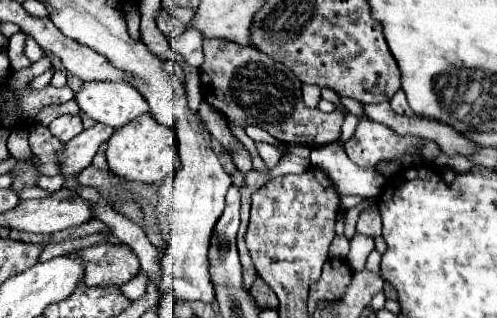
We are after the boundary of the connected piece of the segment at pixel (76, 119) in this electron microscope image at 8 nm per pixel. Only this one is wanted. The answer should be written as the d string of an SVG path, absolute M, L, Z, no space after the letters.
M60 116L48 124L48 130L52 136L56 136L62 142L72 140L76 134L82 130L82 120L80 116Z

